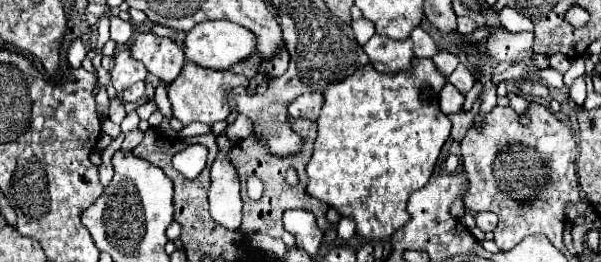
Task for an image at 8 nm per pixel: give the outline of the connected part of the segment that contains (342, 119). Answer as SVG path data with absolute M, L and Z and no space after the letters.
M415 58L411 72L381 74L371 64L357 70L351 78L331 84L323 96L325 104L317 120L317 140L313 158L307 164L309 184L307 194L329 204L341 216L353 218L357 224L357 236L369 242L391 238L401 226L407 224L409 196L423 188L433 174L439 152L449 138L451 122L439 110L439 90L445 84L445 76L437 72L431 60Z

